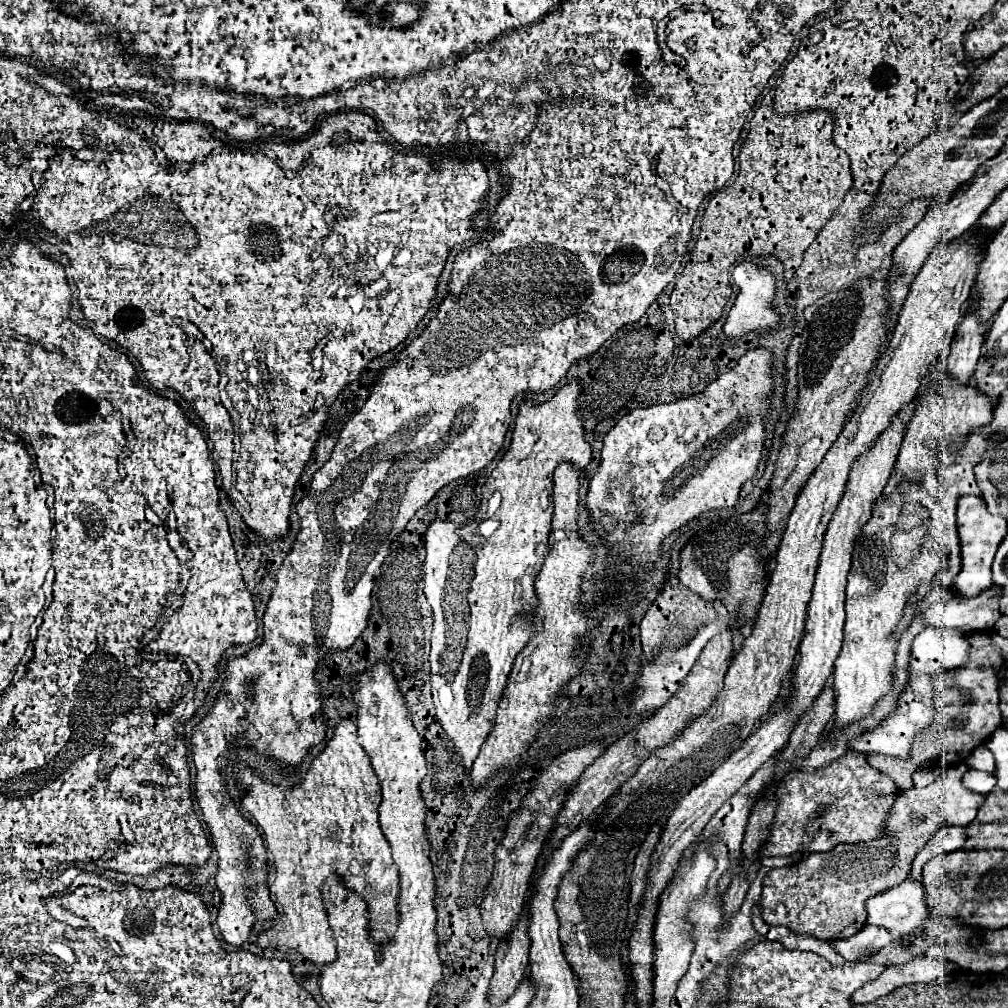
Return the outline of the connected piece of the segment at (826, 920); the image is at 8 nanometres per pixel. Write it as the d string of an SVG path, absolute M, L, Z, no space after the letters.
M961 763L923 789L913 787L901 791L885 821L883 837L843 843L825 853L809 853L795 865L771 869L763 879L763 921L823 941L855 935L867 923L867 899L905 881L917 851L923 849L939 829L953 825L965 827L975 819L985 795L971 793L961 785L961 773L965 771L967 765Z

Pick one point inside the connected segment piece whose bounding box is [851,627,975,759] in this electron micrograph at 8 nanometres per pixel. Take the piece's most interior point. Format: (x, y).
(934, 650)

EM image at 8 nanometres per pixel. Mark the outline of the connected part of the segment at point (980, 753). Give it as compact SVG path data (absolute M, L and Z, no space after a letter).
M979 745L965 761L969 767L973 769L979 769L979 771L989 771L993 773L995 771L995 759L993 759L993 753L991 749L987 749L987 745Z

